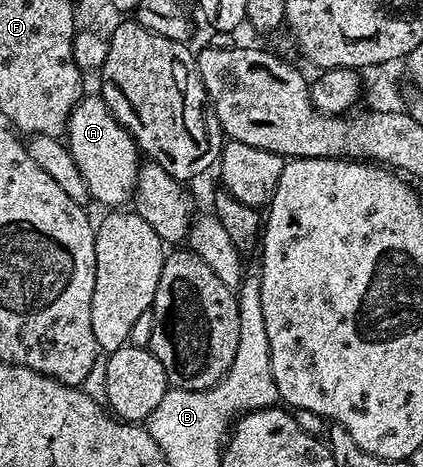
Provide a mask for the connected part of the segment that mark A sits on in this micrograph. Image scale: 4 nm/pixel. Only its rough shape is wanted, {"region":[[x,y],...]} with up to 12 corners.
{"region":[[100,96],[70,115],[67,146],[88,196],[121,207],[141,154]]}

